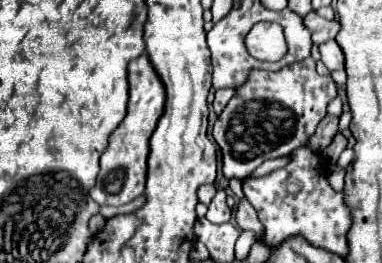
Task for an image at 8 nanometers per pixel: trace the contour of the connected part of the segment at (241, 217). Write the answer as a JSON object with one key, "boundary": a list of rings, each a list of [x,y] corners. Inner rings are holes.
{"boundary":[[[242,199],[240,203],[238,203],[238,209],[236,209],[236,223],[238,223],[238,227],[240,229],[252,229],[252,231],[256,231],[258,233],[258,239],[262,239],[262,225],[260,225],[260,221],[258,221],[258,217],[256,217],[256,209],[246,201],[246,199]]]}

